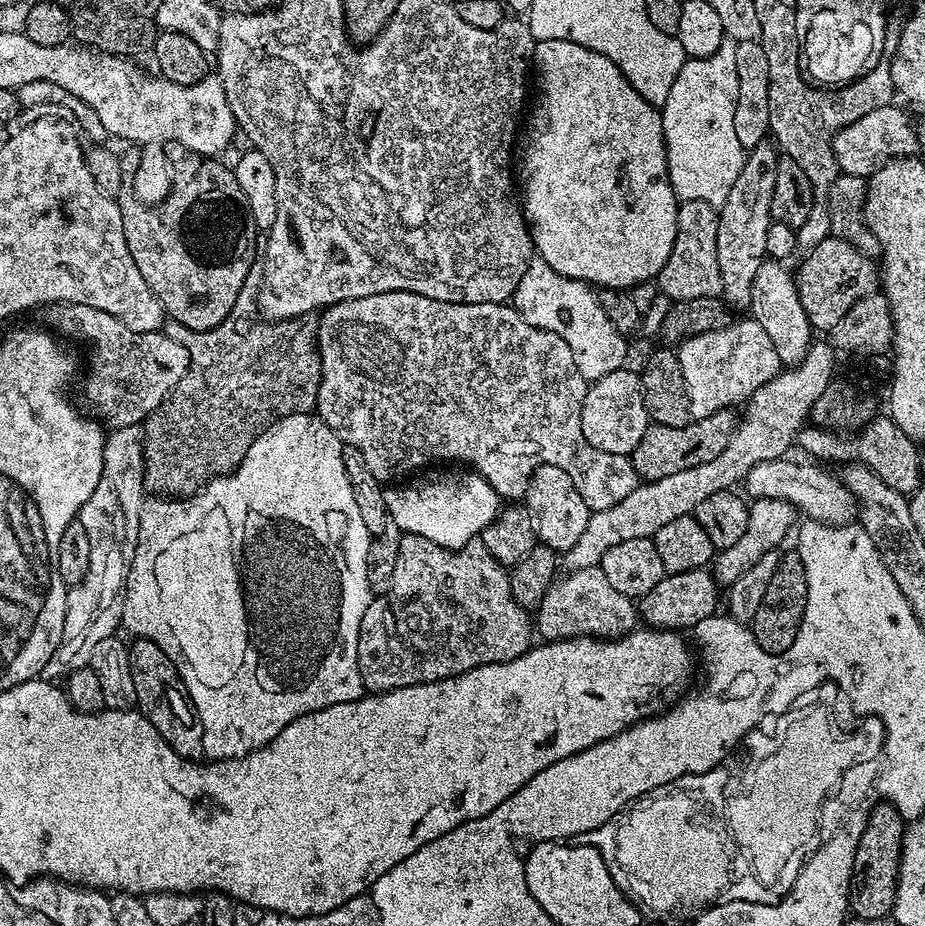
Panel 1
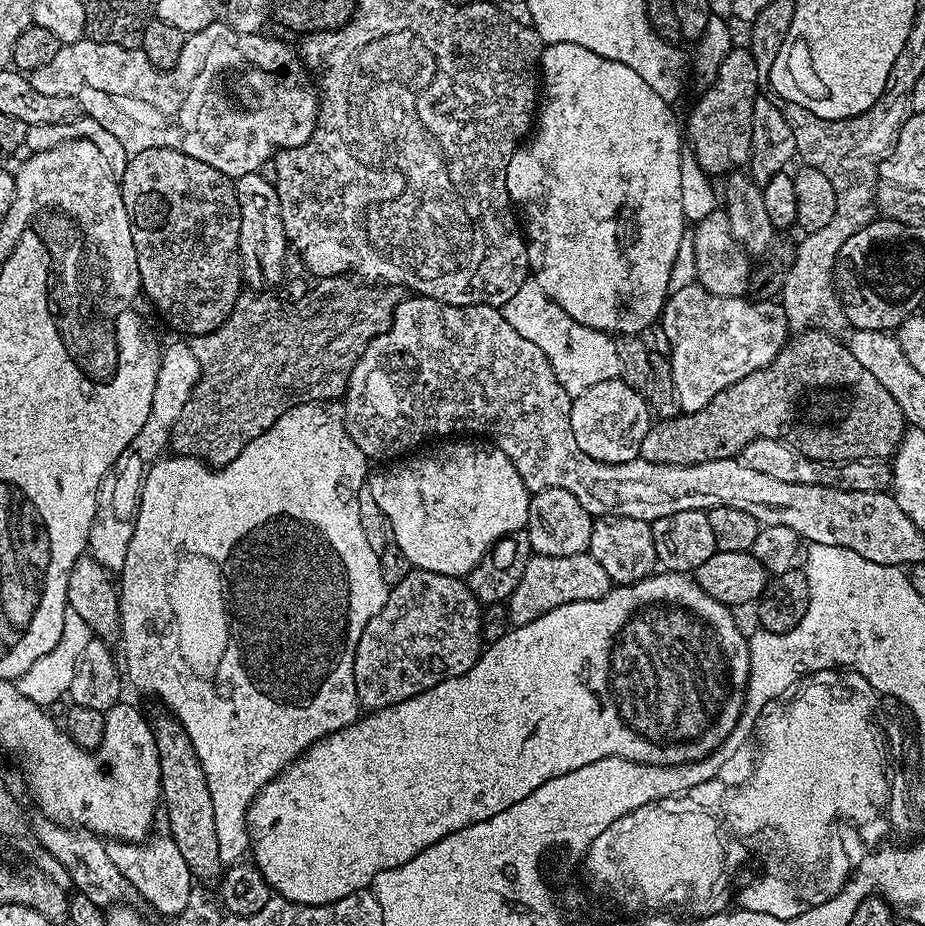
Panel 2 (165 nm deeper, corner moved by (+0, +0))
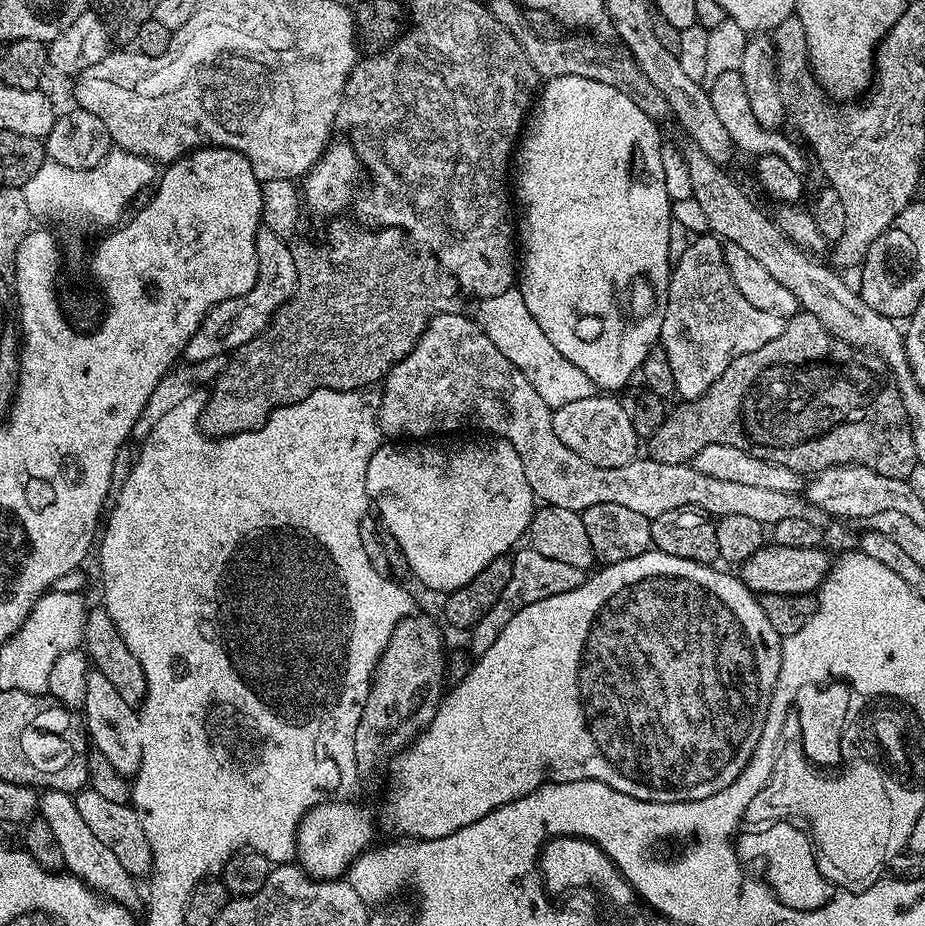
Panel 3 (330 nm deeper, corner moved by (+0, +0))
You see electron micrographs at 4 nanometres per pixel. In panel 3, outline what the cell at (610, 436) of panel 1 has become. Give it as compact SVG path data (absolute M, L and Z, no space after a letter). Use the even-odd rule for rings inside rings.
M593 394L578 398L578 402L566 402L566 406L555 409L552 414L554 434L558 434L578 458L599 468L621 468L638 456L638 437L632 425L631 411L627 407L624 409L612 396L615 395Z

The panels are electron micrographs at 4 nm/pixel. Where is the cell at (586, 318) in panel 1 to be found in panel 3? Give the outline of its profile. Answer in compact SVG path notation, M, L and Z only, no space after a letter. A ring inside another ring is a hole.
M510 287L504 294L481 300L478 307L480 309L474 312L474 319L486 338L490 338L490 342L494 342L494 346L498 346L498 350L502 350L510 362L514 362L517 370L528 379L530 386L534 386L534 390L538 390L542 402L546 402L549 408L555 410L566 406L566 402L578 402L578 398L593 395L593 380L578 370L574 362L558 354L554 342L542 334L542 326L534 322L534 314L526 310L519 287Z

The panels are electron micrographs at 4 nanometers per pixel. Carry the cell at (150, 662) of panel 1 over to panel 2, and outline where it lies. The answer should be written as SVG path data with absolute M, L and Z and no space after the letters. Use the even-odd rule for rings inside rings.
M160 710L155 717L151 717L154 742L158 746L158 766L160 767L160 794L162 797L163 811L168 811L167 831L172 841L178 846L182 858L186 858L186 866L190 866L193 877L201 885L212 886L219 881L222 875L222 865L218 854L218 830L214 826L214 802L210 802L210 788L206 786L206 778L202 766L198 762L198 754L194 750L194 744L190 742L190 736L176 720L176 717L167 711Z

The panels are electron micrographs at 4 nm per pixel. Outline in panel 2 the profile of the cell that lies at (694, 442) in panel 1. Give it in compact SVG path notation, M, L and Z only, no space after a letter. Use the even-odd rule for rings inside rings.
M809 328L801 331L797 336L800 336L797 340L796 337L789 339L788 343L784 345L784 349L774 358L772 364L767 364L762 370L754 370L754 374L746 374L746 378L734 382L734 386L726 386L726 390L714 394L714 398L710 402L706 402L706 406L702 406L702 410L686 412L669 420L657 419L649 427L646 438L642 438L639 459L655 464L669 464L670 466L694 466L702 462L731 460L739 457L740 451L750 442L754 442L754 438L778 438L782 442L802 450L802 454L806 454L812 460L837 466L853 460L888 460L895 456L906 431L906 421L898 402L894 402L894 394L890 394L890 390L886 390L886 386L882 386L882 382L878 382L878 378L874 378L874 374L870 374L870 370L866 370L866 366L862 366L862 362L858 362L858 358L854 358L854 354L850 354L847 343L840 341L839 344L832 337L835 335L831 331Z

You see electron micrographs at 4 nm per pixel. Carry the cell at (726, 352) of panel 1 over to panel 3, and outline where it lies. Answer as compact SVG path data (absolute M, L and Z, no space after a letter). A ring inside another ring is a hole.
M700 234L689 240L692 241L681 250L677 260L675 257L670 268L658 341L674 374L676 396L681 401L702 396L734 358L742 358L742 354L774 342L782 334L785 322L785 317L758 310L758 306L750 306L742 298L728 273L724 244L719 236Z

